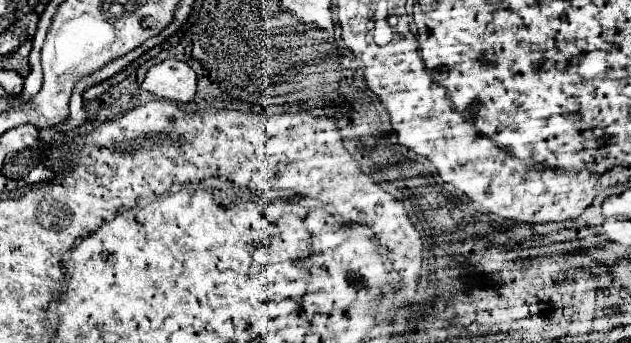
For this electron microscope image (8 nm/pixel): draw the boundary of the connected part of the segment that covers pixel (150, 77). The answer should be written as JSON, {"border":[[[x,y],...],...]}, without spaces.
{"border":[[[164,60],[148,70],[140,88],[160,98],[186,104],[196,94],[196,72],[186,62]]]}

